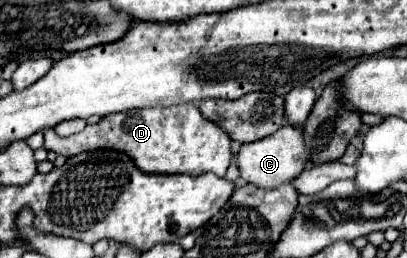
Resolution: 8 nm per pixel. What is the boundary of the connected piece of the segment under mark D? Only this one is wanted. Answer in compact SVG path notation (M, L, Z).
M179 104L169 108L141 108L121 114L109 114L99 124L87 126L69 138L57 136L51 128L45 134L45 148L63 156L75 156L95 148L115 148L127 152L145 172L157 174L193 174L213 172L225 176L231 164L231 138L223 128L207 120L195 104Z

